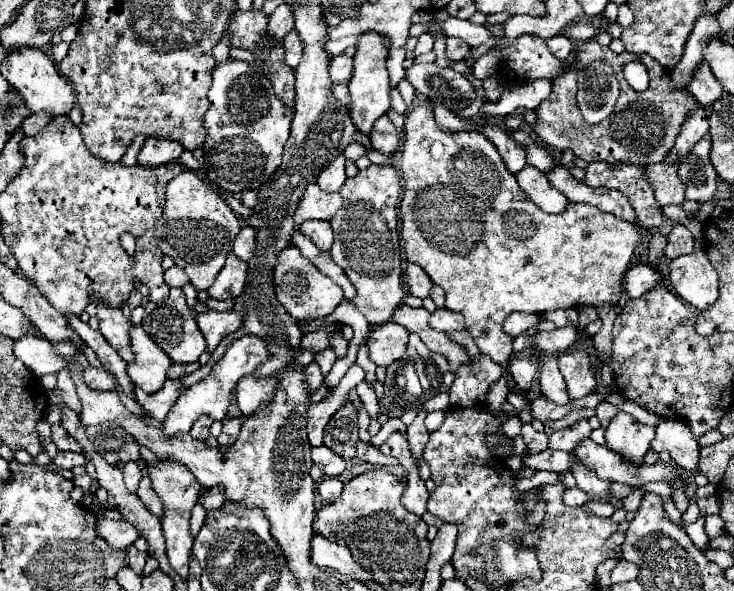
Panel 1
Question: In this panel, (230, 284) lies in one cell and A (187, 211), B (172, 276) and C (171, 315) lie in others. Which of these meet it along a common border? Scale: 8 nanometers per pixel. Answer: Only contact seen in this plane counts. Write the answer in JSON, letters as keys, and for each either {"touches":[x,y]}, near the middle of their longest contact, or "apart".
{"A":{"touches":[220,270]},"B":"apart","C":"apart"}

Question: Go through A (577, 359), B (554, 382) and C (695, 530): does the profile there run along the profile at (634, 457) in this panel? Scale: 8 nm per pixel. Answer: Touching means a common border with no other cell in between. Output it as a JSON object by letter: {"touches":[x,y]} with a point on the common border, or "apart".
{"A":"apart","B":"apart","C":"apart"}

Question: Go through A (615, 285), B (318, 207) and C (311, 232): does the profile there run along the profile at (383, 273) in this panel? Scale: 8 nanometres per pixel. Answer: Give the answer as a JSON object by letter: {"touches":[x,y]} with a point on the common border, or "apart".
{"A":{"touches":[400,192]},"B":{"touches":[338,208]},"C":{"touches":[333,234]}}

